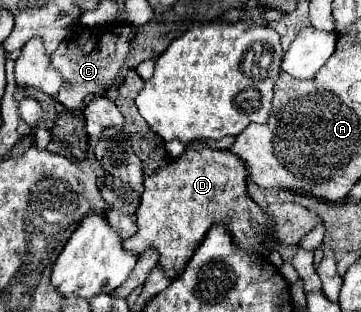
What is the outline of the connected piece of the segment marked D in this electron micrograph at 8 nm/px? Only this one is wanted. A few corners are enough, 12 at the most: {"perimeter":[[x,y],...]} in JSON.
{"perimeter":[[192,142],[144,178],[138,232],[174,280],[222,222],[238,248],[272,242],[232,152]]}

